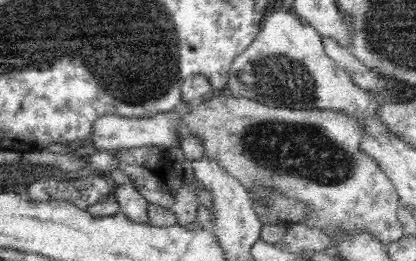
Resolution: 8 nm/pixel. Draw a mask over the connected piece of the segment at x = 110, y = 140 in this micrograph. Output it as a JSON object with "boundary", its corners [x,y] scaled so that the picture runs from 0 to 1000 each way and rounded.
{"boundary":[[[430,414],[413,429],[389,429],[363,448],[296,448],[284,441],[255,441],[226,464],[212,536],[226,552],[236,579],[293,579],[368,567],[370,559],[433,563],[425,552],[421,475],[430,456]]]}

